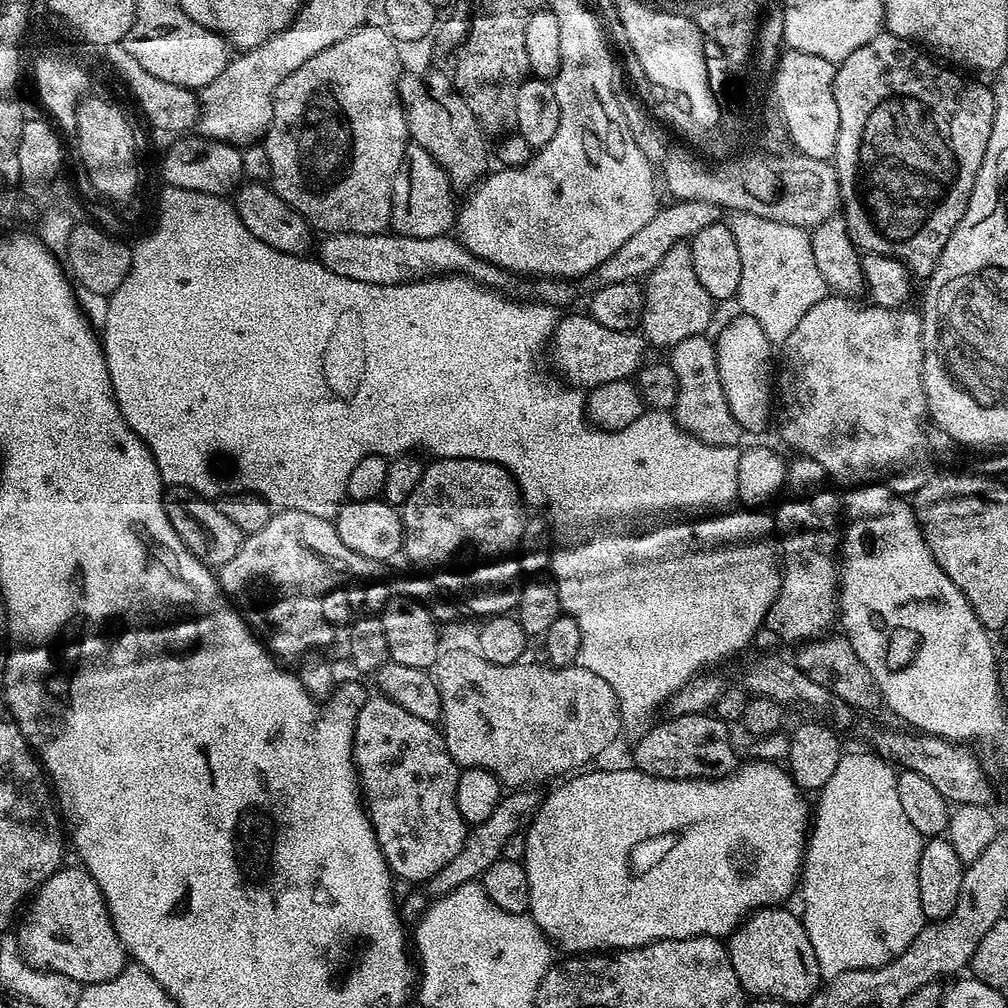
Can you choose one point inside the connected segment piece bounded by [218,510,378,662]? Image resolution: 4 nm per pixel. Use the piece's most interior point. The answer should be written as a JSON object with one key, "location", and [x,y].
{"location":[277,580]}

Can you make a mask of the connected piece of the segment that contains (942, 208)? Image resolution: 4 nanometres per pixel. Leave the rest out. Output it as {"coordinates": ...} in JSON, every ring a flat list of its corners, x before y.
{"coordinates":[[884,30,879,36,866,42,866,46,858,46,858,50,850,54,850,58,839,61,834,78,834,102,838,102,838,142,834,163,840,187,840,206,850,238,861,253,877,252,883,256,898,258,916,278,931,276,934,266,938,266,938,258,950,234,958,226,962,214,966,214,966,206,970,202,970,194,974,190,974,182,978,178,982,158,986,154,986,142,990,142,990,130,994,126,996,107,991,87,987,83,984,85,976,80,967,80,959,74,964,75,937,62,931,55,921,51,911,40,903,40]]}

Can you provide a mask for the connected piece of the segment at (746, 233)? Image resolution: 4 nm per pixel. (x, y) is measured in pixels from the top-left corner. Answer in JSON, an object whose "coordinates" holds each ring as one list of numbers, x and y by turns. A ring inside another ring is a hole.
{"coordinates":[[749,212,731,218,730,227,736,235,738,254,742,257,742,282,735,294,735,299,740,300,739,311,754,318,754,322,762,326,762,334,766,334,773,345,783,345,790,330,798,326,802,314,826,295,822,273,814,263,811,235,798,226,774,222]]}

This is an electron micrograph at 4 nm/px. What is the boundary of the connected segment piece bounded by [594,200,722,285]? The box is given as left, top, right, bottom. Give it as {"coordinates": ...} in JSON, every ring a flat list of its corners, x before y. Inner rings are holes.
{"coordinates":[[677,200,665,203,656,209,654,218,650,218,650,222,642,226,642,230,635,232,613,256,606,258,606,262,602,262,602,266,596,268,595,283,602,285,627,280,643,281,658,266,658,262,662,262,670,246,691,241,692,236,698,234,698,230,706,230,706,226,719,224,721,220,722,209,717,204,697,200]]}

